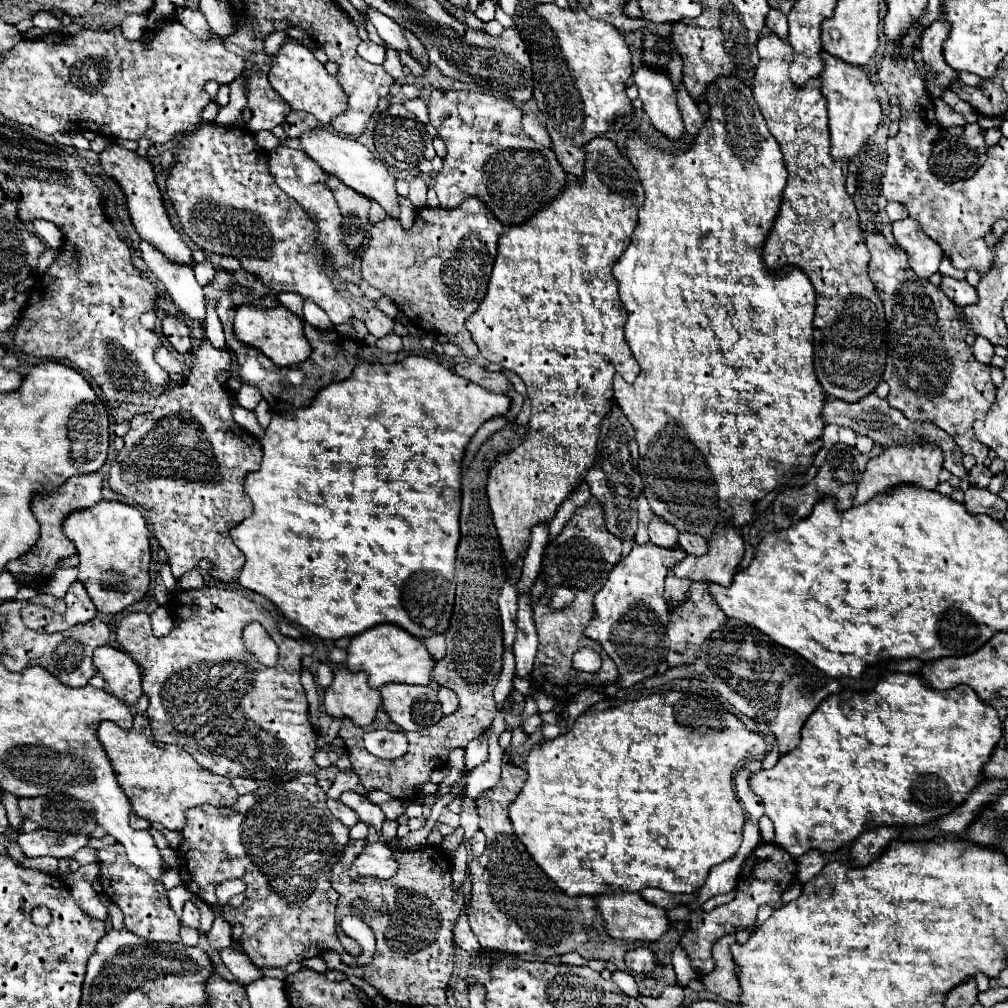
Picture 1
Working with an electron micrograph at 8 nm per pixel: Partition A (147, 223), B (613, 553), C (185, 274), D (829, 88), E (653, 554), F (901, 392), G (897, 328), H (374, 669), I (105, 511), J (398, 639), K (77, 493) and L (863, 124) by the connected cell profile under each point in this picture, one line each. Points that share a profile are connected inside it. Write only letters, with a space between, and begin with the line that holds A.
A
B
C
D L
E
F G
H J
I
K

